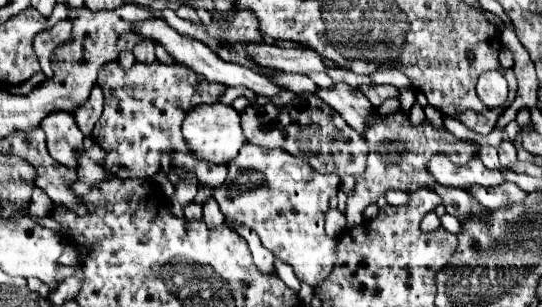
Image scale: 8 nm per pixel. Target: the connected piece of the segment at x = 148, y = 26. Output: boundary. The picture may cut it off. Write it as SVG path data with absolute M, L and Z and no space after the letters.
M149 17L149 21L137 21L137 33L141 33L141 37L149 37L153 39L155 43L163 45L173 57L177 63L193 69L197 75L205 77L207 81L217 81L217 83L223 83L223 85L229 85L229 87L237 87L237 85L245 85L247 89L251 89L253 93L257 95L265 95L265 97L273 97L279 93L279 87L275 87L267 77L261 77L257 73L253 73L251 69L247 67L241 67L237 63L227 63L223 61L219 55L215 55L205 43L193 39L193 37L187 37L187 35L181 35L177 33L173 27L169 27L161 17Z

